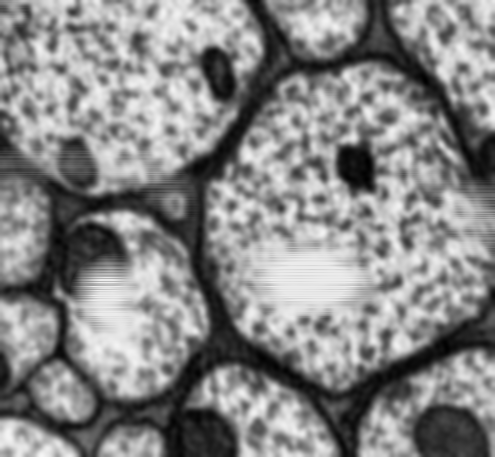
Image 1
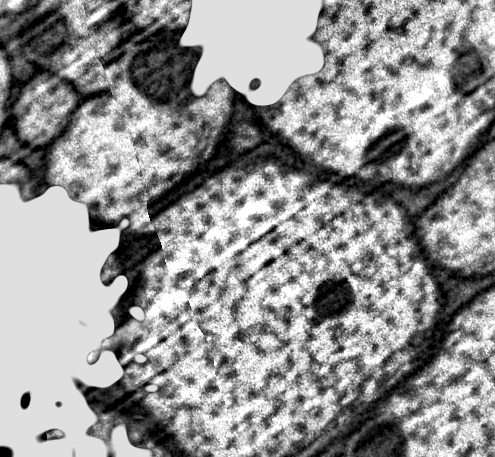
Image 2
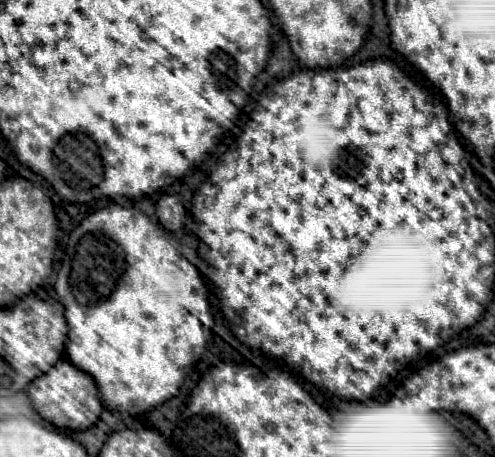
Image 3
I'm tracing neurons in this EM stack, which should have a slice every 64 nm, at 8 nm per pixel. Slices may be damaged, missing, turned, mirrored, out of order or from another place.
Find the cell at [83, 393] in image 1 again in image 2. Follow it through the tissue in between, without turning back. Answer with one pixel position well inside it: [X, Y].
[45, 104]

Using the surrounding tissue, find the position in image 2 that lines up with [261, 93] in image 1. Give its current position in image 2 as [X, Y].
[377, 191]

